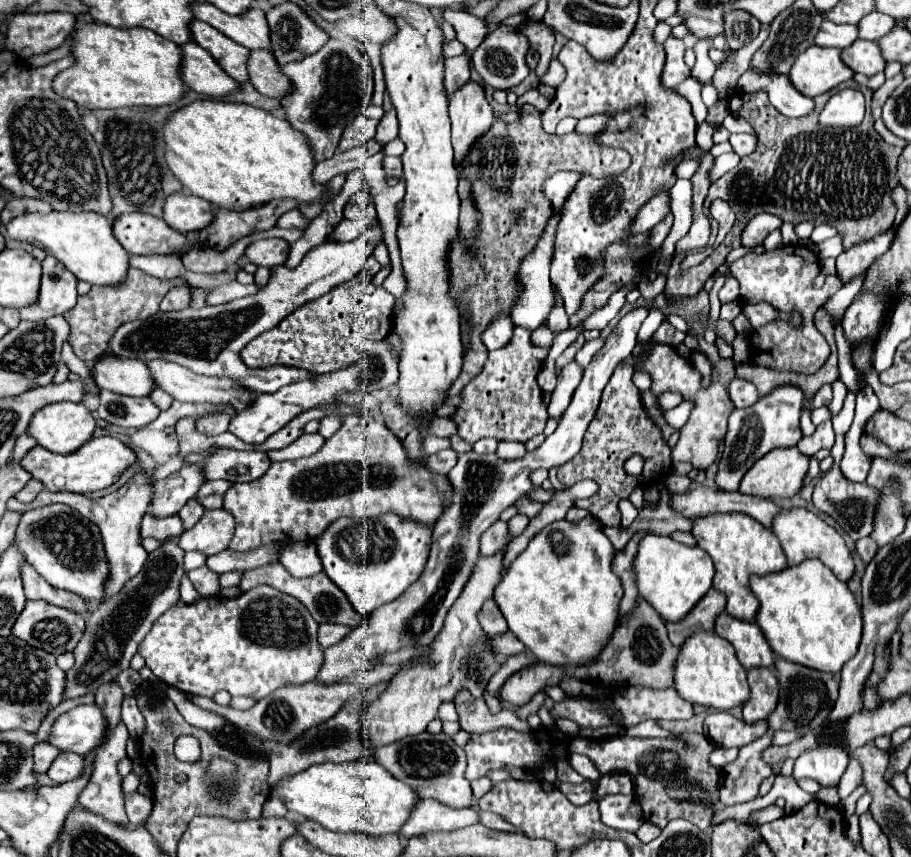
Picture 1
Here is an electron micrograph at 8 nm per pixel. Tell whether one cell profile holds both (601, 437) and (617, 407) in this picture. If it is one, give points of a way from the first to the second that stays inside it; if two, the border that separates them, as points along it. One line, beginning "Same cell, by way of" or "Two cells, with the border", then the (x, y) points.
Same cell, by way of (609, 435)

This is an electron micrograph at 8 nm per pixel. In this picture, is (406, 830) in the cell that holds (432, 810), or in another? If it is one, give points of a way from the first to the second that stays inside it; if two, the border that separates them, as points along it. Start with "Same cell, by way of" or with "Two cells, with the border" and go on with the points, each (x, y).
Same cell, by way of (418, 818)

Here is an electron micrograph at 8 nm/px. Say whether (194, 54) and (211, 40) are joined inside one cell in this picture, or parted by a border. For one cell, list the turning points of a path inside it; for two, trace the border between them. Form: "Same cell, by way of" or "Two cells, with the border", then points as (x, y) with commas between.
Two cells, with the border (192, 39), (201, 48), (207, 50), (215, 59), (215, 62), (239, 84)

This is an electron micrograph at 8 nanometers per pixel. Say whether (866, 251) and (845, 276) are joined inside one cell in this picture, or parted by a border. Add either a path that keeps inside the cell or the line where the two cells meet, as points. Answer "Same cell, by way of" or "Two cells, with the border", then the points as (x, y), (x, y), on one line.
Same cell, by way of (855, 256)

